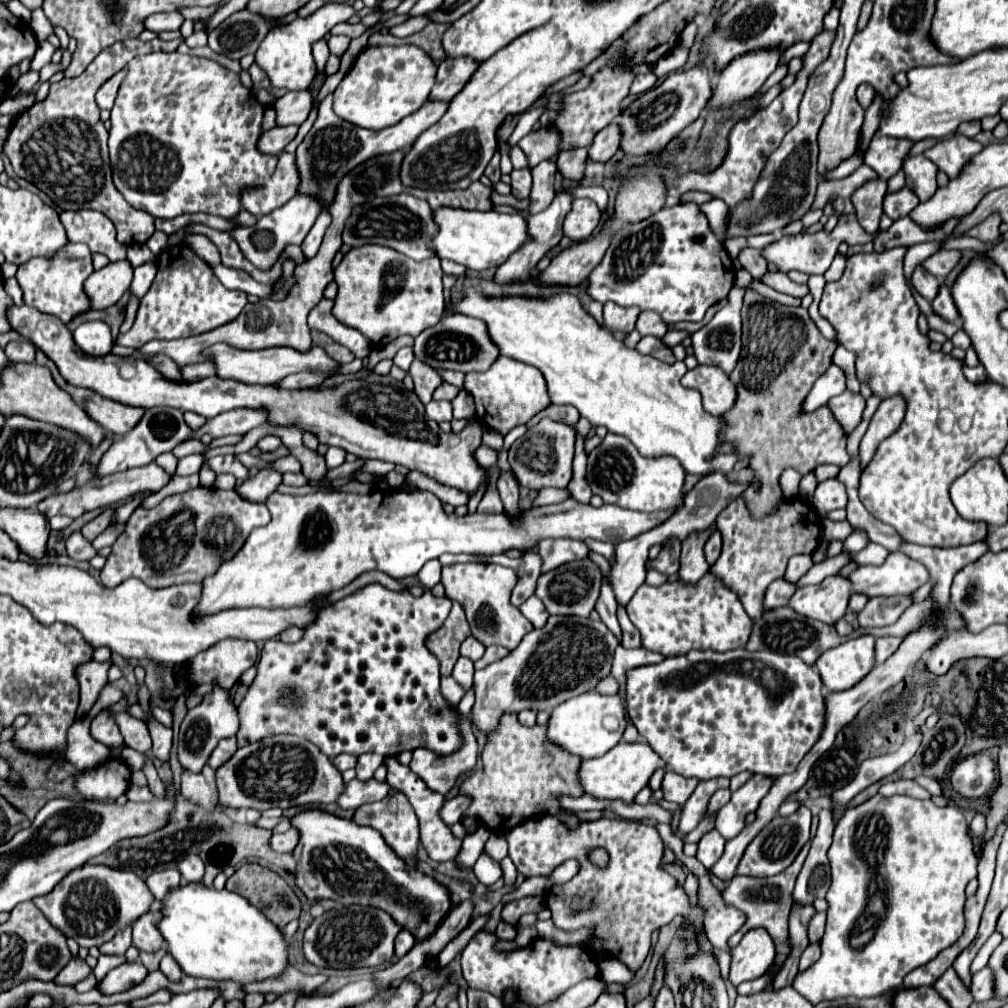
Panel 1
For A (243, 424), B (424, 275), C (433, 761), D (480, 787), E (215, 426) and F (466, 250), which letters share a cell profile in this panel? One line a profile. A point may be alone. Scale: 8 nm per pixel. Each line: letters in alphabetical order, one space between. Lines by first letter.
A E
B
C
D
F

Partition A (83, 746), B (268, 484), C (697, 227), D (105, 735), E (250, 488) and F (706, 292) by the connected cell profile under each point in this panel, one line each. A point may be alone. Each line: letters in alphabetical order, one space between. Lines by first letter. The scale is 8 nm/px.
A
B E
C F
D

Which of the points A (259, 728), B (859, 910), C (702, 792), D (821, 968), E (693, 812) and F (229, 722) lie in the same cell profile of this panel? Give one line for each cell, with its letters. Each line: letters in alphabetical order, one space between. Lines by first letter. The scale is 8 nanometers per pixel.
A
B D
C E
F

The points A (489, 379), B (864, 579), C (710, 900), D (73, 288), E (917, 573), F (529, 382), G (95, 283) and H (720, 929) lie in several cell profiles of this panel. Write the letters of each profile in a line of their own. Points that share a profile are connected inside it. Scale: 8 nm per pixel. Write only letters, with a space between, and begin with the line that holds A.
A F
B E
C H
D
G

